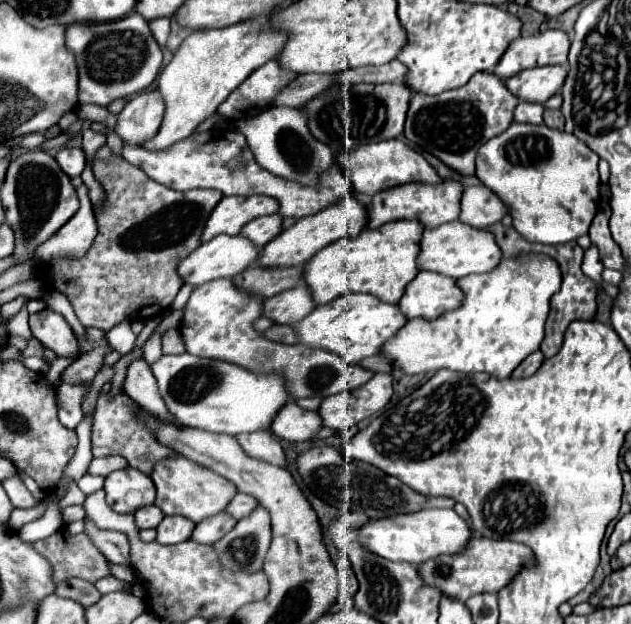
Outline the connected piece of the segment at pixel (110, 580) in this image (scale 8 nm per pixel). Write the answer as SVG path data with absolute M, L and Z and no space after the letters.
M106 576L106 578L102 578L102 580L96 582L96 588L102 594L110 594L110 592L116 592L116 590L124 590L124 586L126 586L126 582L122 582L122 580L114 578L114 576Z

